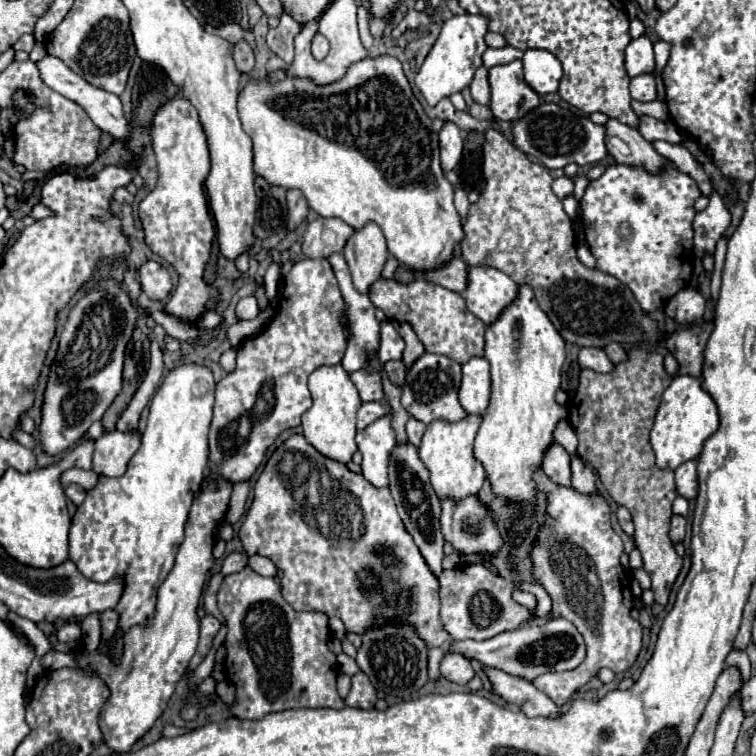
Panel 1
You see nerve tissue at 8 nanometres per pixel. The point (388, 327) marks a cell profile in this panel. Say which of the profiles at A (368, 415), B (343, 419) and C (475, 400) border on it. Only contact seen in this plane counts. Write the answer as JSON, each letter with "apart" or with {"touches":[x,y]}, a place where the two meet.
{"A":"apart","B":"apart","C":"apart"}

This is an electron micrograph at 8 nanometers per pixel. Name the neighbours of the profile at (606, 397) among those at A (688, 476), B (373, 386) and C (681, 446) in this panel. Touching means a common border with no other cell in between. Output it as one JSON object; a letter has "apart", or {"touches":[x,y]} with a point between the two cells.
{"A":{"touches":[675,483]},"B":"apart","C":{"touches":[651,429]}}

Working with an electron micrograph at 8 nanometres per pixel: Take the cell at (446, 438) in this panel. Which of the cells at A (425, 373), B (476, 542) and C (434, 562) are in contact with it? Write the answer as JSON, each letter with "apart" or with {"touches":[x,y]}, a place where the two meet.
{"A":{"touches":[447,421]},"B":{"touches":[460,500]},"C":{"touches":[429,475]}}

